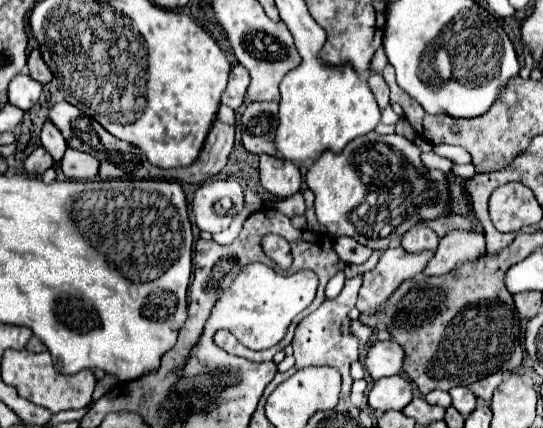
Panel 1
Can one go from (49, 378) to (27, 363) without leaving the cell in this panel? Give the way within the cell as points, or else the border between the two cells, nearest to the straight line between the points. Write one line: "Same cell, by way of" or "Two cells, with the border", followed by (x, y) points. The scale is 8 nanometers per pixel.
Same cell, by way of (40, 369)

